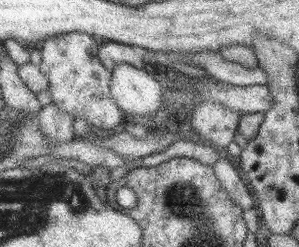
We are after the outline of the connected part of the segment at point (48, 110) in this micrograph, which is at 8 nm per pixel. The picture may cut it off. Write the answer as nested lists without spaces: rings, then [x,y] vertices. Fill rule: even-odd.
[[[55,103],[40,107],[37,116],[39,131],[45,135],[47,145],[71,141],[76,136],[73,133],[74,117],[57,108]]]

